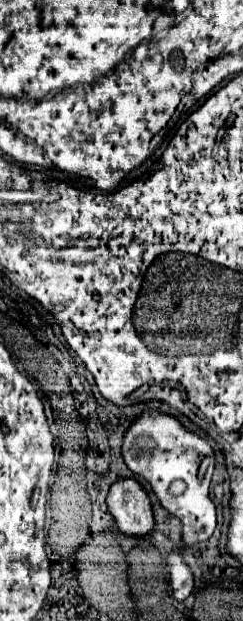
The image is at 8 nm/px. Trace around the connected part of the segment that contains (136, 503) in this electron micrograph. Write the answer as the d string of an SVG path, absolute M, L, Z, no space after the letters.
M119 479L111 485L107 509L123 535L143 537L155 529L149 495L135 479Z

